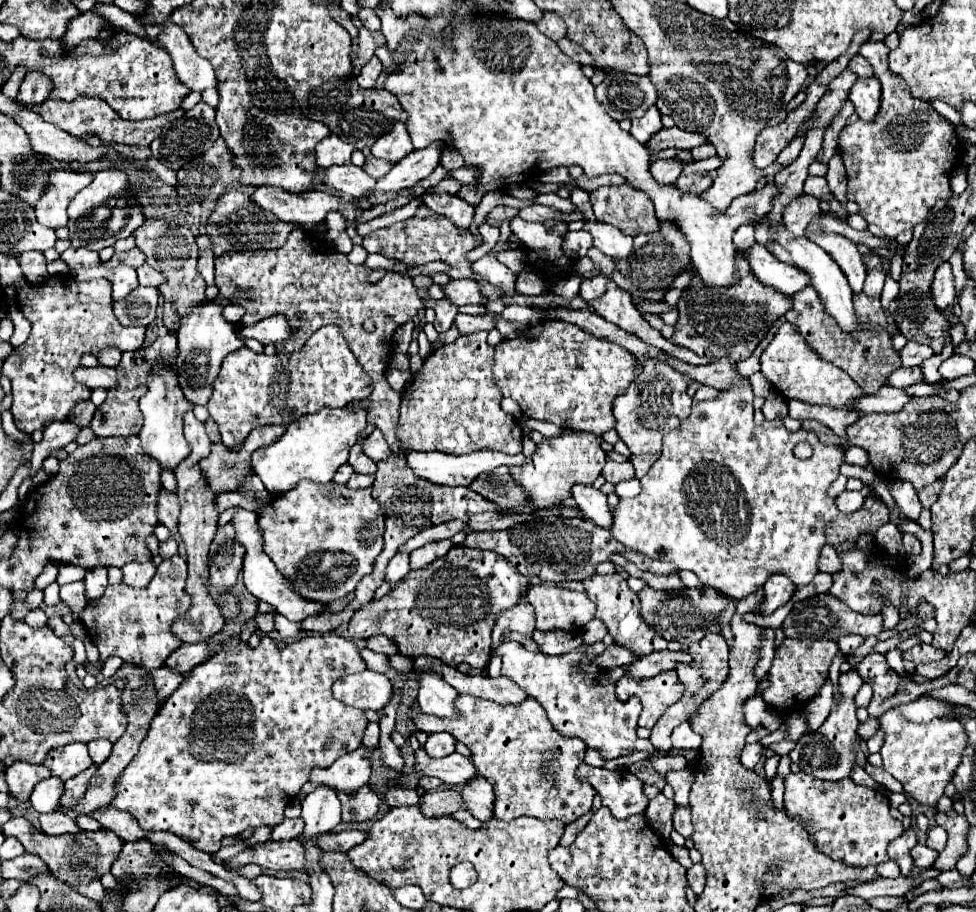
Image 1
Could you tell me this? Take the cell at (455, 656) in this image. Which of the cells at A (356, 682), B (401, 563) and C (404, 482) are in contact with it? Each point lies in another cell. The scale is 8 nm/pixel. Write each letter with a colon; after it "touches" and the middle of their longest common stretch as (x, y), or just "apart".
A: apart
B: touches (401, 579)
C: touches (359, 609)

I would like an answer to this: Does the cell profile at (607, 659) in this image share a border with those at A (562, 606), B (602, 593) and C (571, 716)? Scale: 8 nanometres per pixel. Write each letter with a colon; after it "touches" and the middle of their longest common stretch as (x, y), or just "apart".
A: apart
B: touches (627, 648)
C: touches (597, 665)

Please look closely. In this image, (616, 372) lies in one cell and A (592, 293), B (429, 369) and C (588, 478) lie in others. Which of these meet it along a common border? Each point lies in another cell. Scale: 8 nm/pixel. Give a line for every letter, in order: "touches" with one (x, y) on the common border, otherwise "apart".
A: apart
B: touches (493, 374)
C: touches (583, 431)

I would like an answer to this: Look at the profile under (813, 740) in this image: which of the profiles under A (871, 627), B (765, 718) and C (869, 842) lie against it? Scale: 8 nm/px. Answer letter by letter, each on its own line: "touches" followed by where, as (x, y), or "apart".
A: apart
B: apart
C: touches (823, 779)

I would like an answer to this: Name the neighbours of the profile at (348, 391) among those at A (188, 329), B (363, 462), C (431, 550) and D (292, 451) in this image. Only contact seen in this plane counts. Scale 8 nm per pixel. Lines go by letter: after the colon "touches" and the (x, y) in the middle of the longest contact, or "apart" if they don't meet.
A: touches (219, 371)
B: apart
C: apart
D: touches (314, 413)

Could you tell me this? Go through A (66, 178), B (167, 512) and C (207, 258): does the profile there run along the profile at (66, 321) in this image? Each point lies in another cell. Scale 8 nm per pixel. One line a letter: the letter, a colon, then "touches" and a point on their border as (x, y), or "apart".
A: apart
B: apart
C: apart

